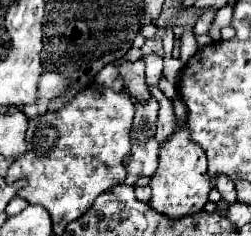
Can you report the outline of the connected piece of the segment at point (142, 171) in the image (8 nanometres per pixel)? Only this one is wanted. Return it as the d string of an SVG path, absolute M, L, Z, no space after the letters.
M151 98L149 104L135 108L135 120L131 126L131 152L125 158L127 178L125 184L135 184L139 176L153 176L157 170L159 144L155 140L157 128L157 100Z

